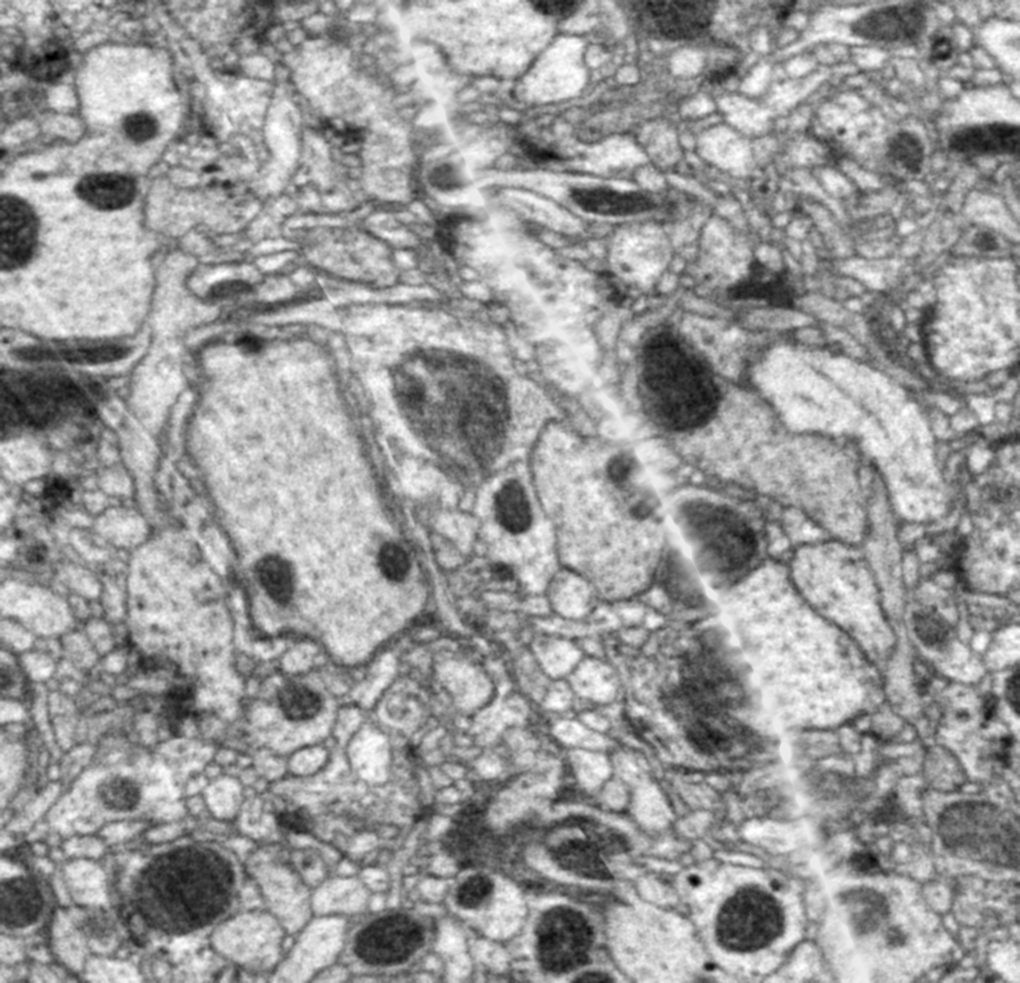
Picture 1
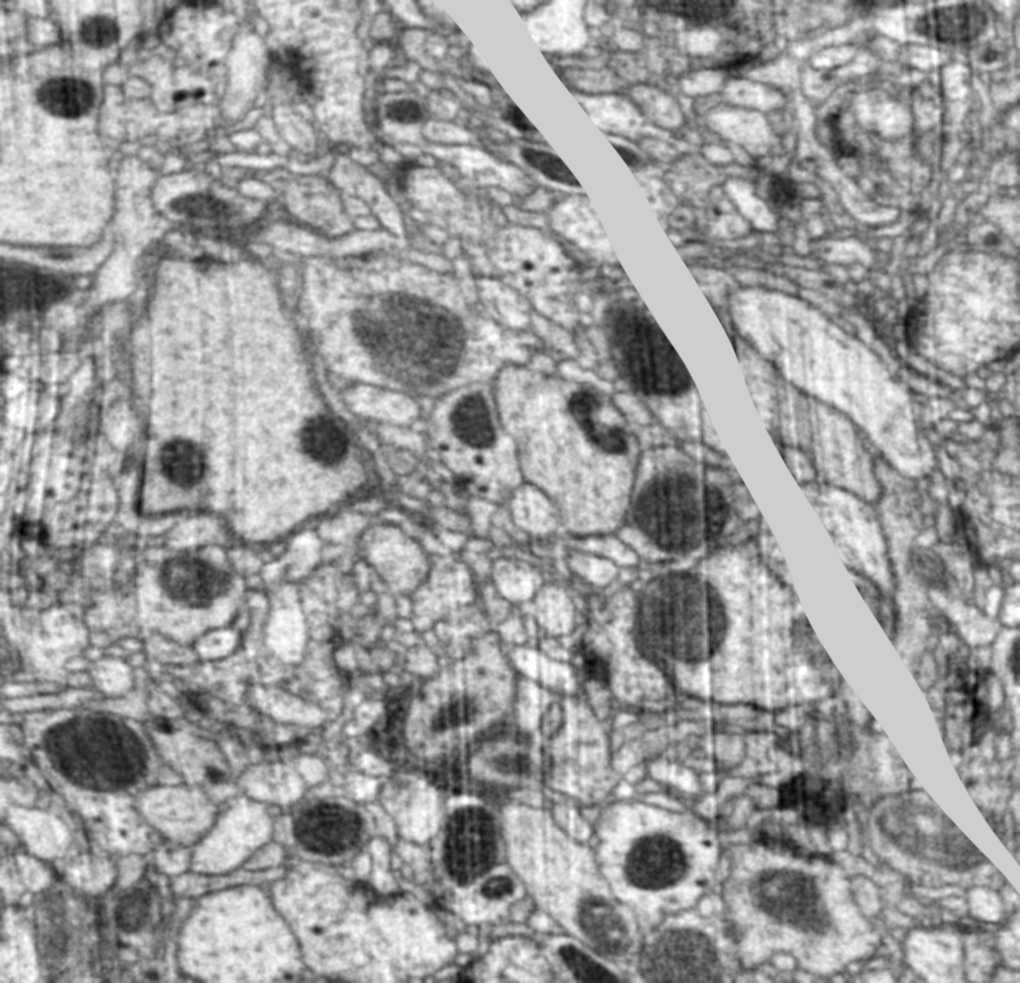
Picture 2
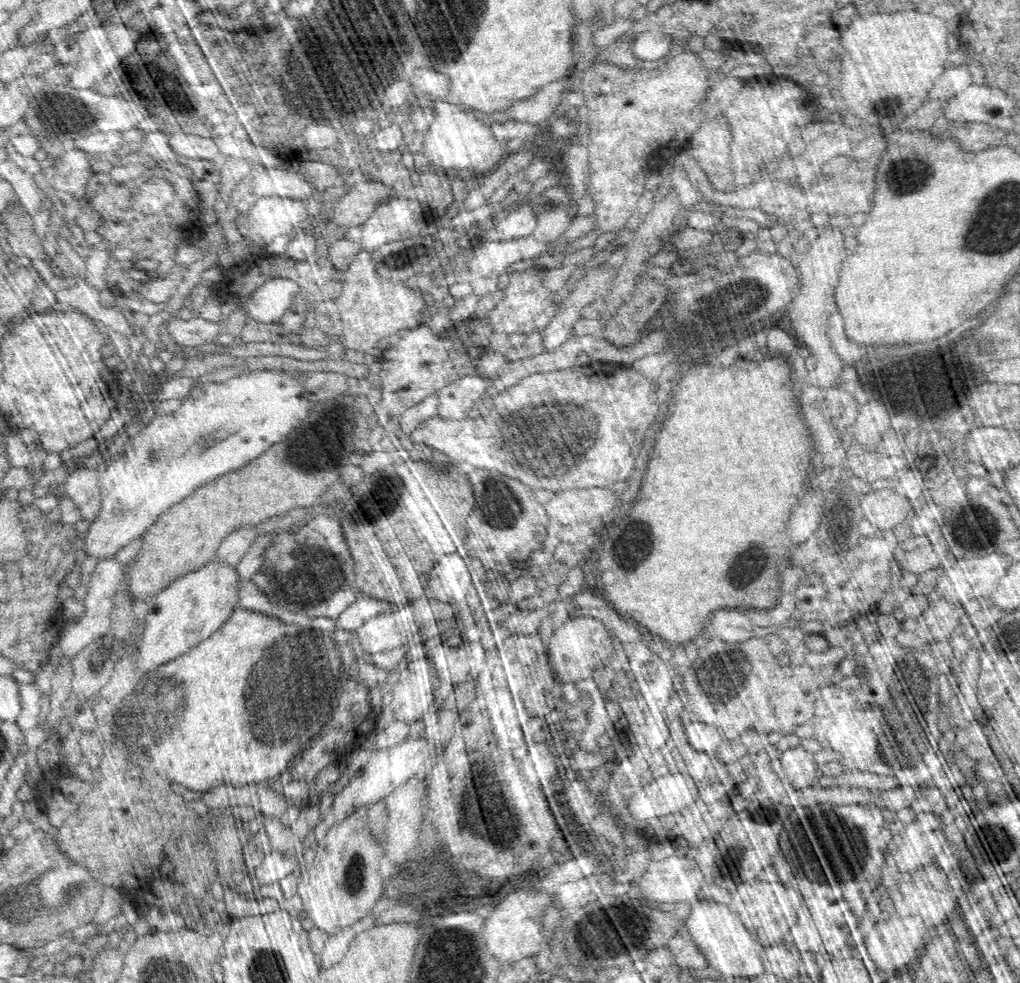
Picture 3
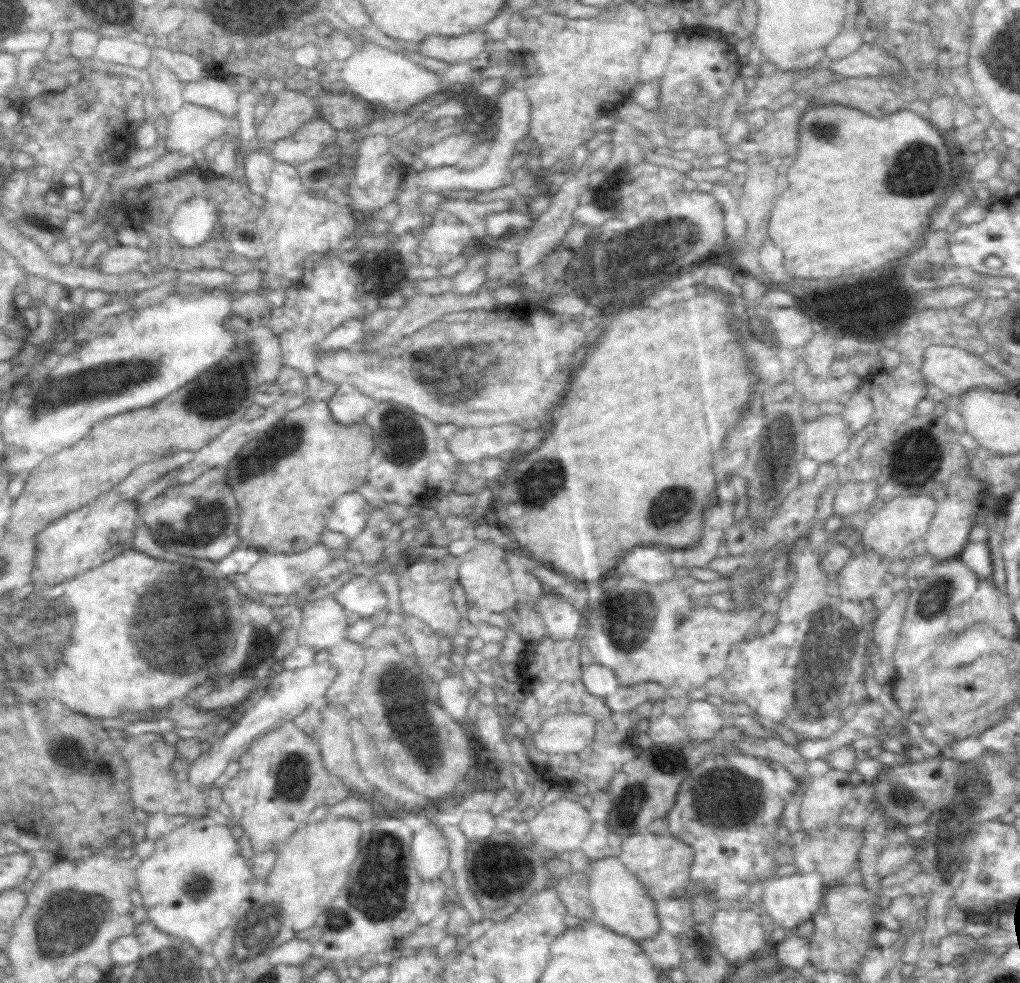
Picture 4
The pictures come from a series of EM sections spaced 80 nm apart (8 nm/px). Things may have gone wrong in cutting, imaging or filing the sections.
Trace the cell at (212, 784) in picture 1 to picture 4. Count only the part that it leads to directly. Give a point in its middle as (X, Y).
(702, 720)

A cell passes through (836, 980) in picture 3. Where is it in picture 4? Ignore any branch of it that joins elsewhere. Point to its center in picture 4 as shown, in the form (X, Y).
(736, 935)

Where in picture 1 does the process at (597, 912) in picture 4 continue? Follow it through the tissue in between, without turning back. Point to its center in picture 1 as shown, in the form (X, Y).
(319, 945)

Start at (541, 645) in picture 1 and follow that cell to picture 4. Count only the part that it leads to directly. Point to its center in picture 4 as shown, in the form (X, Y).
(361, 595)

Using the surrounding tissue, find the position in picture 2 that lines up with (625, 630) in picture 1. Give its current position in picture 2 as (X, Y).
(591, 559)

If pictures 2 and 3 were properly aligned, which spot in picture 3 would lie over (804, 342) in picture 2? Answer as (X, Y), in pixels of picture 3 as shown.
(217, 426)

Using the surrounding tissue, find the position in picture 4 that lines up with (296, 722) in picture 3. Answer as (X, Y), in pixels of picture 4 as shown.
(195, 648)

